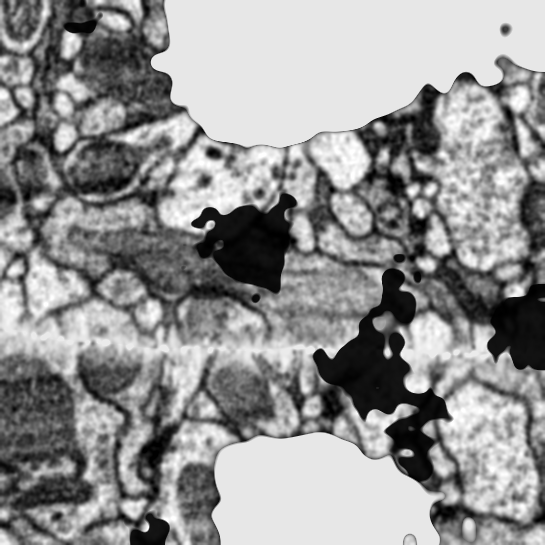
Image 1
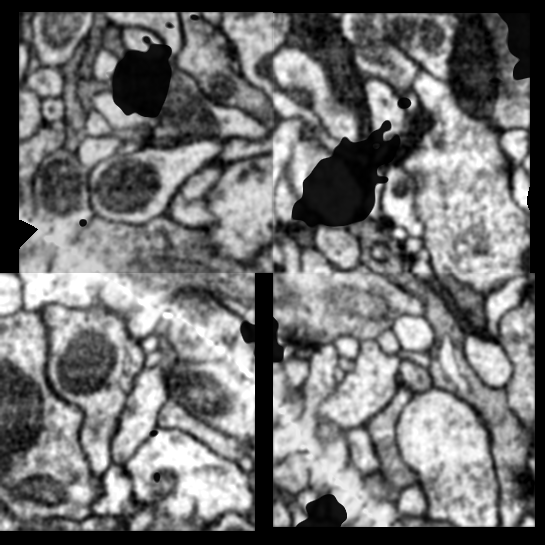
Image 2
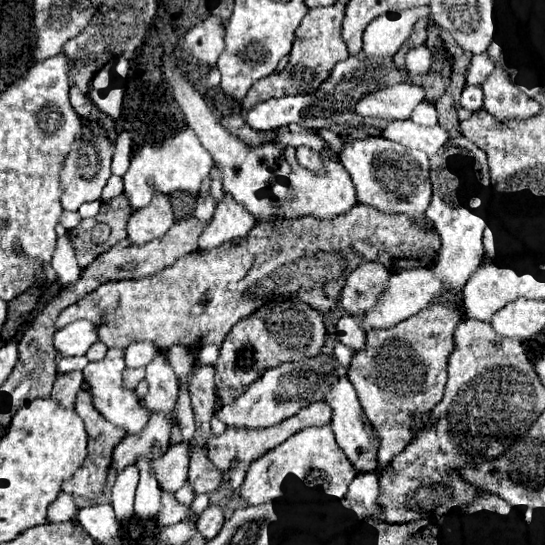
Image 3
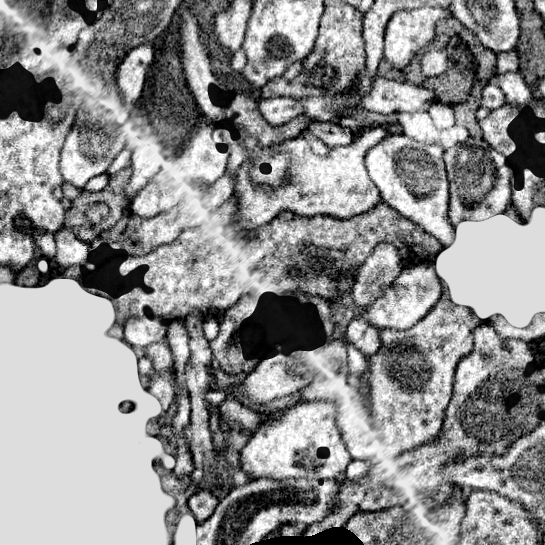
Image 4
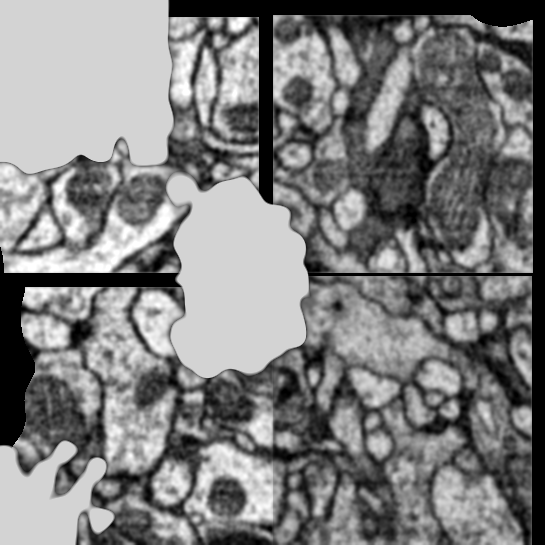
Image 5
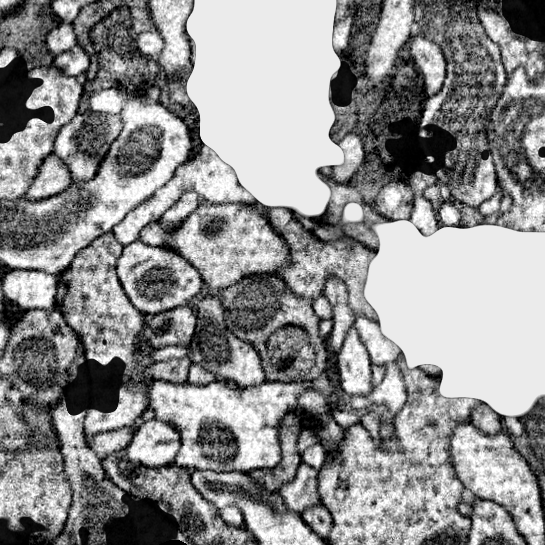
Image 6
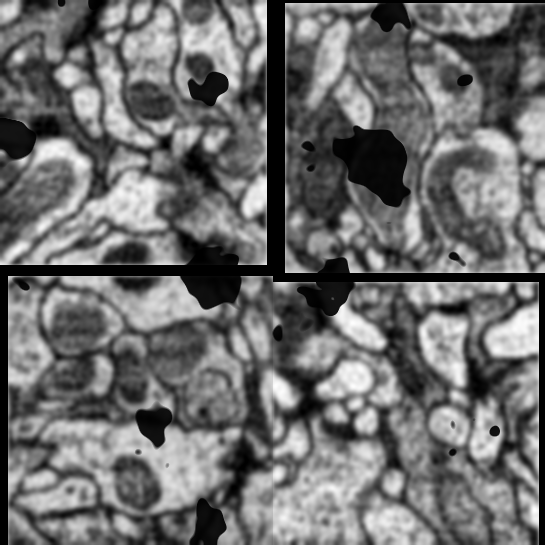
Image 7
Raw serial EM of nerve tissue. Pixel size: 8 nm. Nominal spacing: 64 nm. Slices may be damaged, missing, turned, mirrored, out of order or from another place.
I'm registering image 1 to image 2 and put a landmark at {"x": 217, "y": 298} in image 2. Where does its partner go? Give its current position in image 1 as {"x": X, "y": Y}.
{"x": 235, "y": 295}

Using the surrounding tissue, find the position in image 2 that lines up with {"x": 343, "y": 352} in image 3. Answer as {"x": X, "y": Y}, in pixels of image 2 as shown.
{"x": 145, "y": 348}

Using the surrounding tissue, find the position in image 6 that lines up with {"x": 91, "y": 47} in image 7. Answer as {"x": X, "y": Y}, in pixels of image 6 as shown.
{"x": 178, "y": 15}

